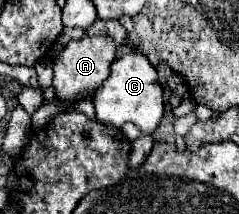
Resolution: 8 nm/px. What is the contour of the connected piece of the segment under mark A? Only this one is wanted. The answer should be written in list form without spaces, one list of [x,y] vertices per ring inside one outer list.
[[[82,36],[80,40],[70,42],[60,56],[54,60],[54,90],[56,90],[56,100],[60,102],[72,102],[80,94],[96,92],[102,82],[110,74],[110,64],[116,58],[116,46],[110,38],[106,36]]]

